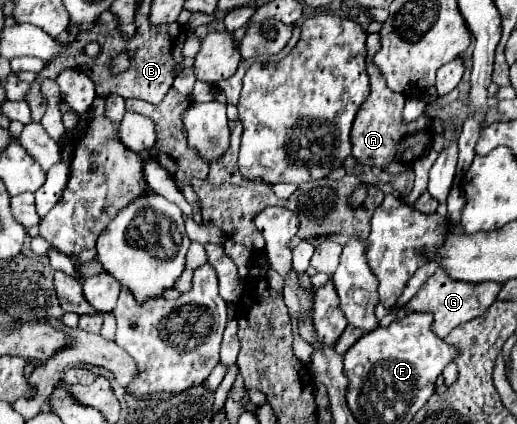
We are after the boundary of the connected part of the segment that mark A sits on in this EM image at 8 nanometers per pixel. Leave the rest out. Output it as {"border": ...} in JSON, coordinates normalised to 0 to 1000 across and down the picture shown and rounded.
{"border":[[[731,78],[712,83],[708,111],[712,111],[708,158],[712,158],[712,177],[716,177],[716,224],[708,229],[700,252],[692,257],[685,295],[681,295],[681,314],[677,314],[677,323],[681,323],[681,366],[696,384],[712,384],[720,394],[747,399],[766,375],[766,342],[774,342],[774,323],[793,323],[793,314],[809,314],[809,309],[824,304],[828,281],[812,276],[797,290],[781,285],[781,276],[778,276],[781,224],[758,219],[758,210],[750,210],[750,200],[743,200],[743,182],[735,182],[735,163],[727,163],[727,153],[720,153],[720,144],[716,144],[727,130],[727,116],[735,116]]]}

